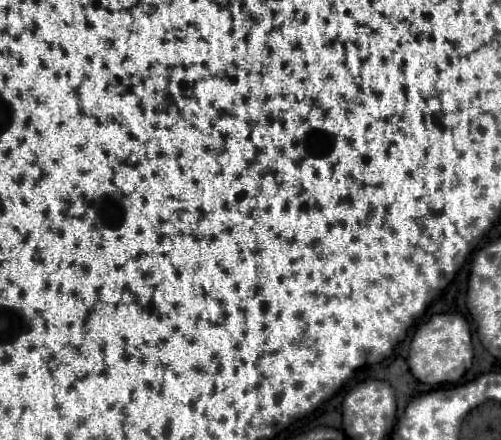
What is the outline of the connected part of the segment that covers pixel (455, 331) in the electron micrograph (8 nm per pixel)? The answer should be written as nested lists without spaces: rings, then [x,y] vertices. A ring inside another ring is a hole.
[[[435,314],[423,326],[419,326],[419,330],[411,340],[407,356],[411,374],[419,382],[429,386],[457,382],[471,368],[471,362],[473,362],[471,330],[467,320],[457,314]]]

